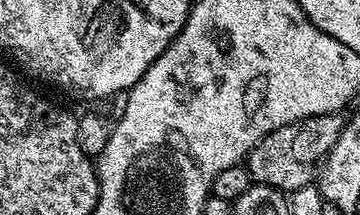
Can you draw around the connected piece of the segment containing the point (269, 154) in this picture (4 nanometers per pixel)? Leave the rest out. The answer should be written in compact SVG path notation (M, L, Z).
M339 113L323 114L294 121L268 133L250 151L244 162L253 183L274 187L286 194L309 185L315 179L320 163L337 143L343 123L343 117Z

